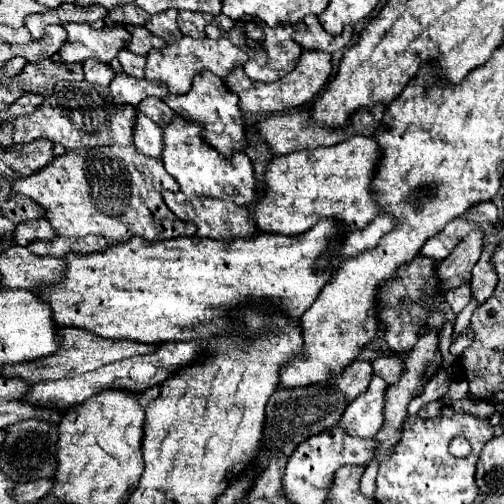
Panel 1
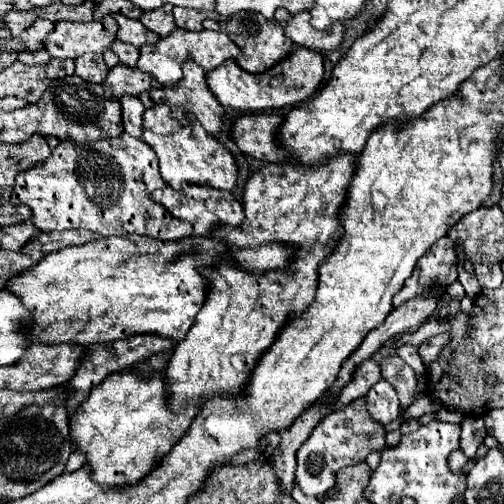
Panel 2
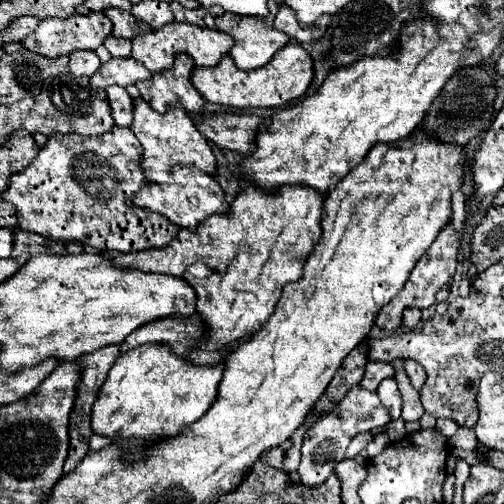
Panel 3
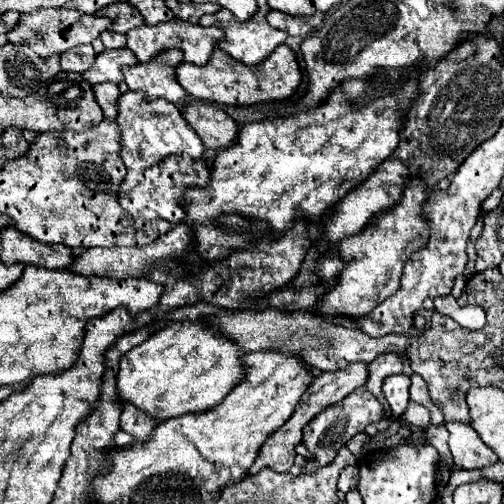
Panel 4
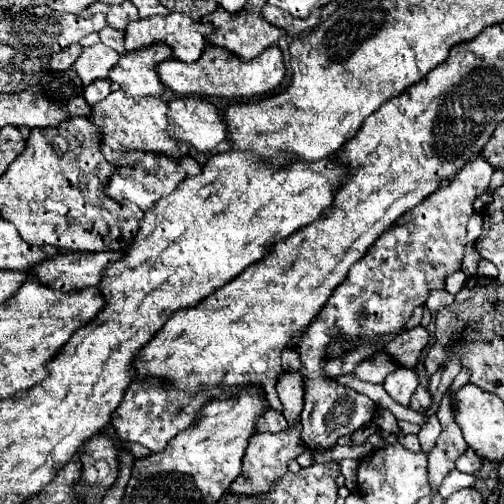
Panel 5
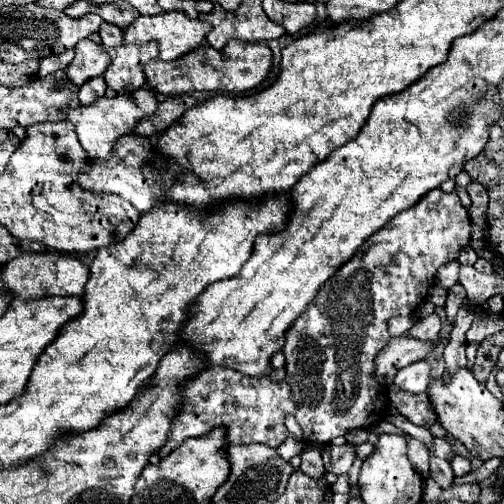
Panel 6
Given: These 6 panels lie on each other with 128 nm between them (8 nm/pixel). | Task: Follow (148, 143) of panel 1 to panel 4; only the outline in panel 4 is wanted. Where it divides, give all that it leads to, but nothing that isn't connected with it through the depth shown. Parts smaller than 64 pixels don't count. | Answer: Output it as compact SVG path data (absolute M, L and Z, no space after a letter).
M104 82L104 84L98 84L94 86L94 94L96 94L96 100L98 104L102 106L104 110L104 116L108 120L116 120L118 118L118 98L120 98L120 90L118 90L118 84L112 84L112 82Z

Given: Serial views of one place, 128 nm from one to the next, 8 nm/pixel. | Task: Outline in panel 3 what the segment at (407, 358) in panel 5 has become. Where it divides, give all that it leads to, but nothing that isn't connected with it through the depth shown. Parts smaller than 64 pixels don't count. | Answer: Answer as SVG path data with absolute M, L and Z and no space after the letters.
M372 360L372 362L366 364L364 380L360 382L360 386L366 388L366 390L376 392L378 384L380 384L384 378L390 378L390 376L394 376L394 368L392 368L392 364L386 364L386 362L374 362L374 360Z

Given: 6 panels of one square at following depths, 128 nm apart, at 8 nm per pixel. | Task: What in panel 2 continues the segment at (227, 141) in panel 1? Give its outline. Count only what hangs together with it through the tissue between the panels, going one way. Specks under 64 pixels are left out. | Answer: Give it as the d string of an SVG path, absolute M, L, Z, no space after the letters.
M192 60L184 64L184 80L180 80L176 88L154 88L150 98L154 102L166 102L174 112L192 112L210 136L218 136L222 132L226 110L210 92L206 72L198 64L192 64Z

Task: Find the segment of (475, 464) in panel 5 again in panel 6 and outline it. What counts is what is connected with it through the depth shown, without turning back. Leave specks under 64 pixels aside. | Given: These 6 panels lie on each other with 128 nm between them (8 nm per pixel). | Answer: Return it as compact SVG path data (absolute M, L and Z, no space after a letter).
M464 456L454 458L454 460L452 460L452 470L454 470L454 474L456 474L456 476L464 476L464 474L468 474L468 472L472 470L470 460L468 460L468 458L464 458Z

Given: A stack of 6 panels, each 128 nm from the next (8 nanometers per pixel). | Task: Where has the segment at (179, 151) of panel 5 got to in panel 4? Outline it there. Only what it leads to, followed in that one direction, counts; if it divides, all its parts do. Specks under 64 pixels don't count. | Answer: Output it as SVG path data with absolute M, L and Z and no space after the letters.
M126 92L120 96L120 116L118 116L118 124L122 130L122 160L126 164L126 168L130 170L146 170L158 162L162 162L164 158L172 156L172 154L188 154L190 158L198 160L204 154L204 144L202 140L196 136L196 132L192 132L190 124L184 120L180 108L164 98L160 100L144 100L142 94L138 92Z

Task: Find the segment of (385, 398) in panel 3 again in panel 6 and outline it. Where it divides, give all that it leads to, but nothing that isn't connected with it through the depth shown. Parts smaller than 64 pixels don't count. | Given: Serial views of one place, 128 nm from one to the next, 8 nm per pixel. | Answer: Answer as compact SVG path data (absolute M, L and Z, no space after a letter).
M424 360L402 368L402 370L396 374L396 378L394 378L394 384L396 384L400 390L414 392L414 394L426 392L428 382L430 382L430 366L428 366Z

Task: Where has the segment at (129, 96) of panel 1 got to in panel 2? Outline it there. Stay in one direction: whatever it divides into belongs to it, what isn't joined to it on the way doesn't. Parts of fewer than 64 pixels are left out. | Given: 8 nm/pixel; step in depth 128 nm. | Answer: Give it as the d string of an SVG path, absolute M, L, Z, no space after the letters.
M124 64L114 66L106 82L102 84L106 96L110 98L122 98L122 96L140 96L142 92L150 92L152 88L160 88L160 84L154 80L154 76L140 72L138 68L128 68Z

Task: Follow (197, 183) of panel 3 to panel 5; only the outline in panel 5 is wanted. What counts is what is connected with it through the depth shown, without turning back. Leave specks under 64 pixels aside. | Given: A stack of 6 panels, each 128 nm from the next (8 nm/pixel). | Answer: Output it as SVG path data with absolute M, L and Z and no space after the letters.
M156 152L138 153L133 161L133 154L127 154L128 165L117 167L116 174L104 189L106 195L114 198L116 202L130 200L138 204L144 212L152 210L160 198L174 191L187 177L187 172L198 174L201 172L199 164L191 157L172 158Z

